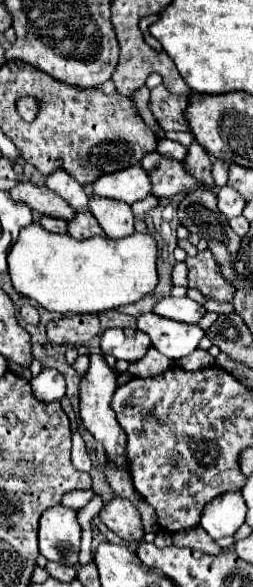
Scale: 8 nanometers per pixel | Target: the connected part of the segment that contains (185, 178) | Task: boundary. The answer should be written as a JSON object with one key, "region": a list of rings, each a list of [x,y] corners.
{"region":[[[149,152],[141,160],[141,168],[151,180],[151,194],[159,198],[169,198],[177,192],[191,192],[199,188],[199,182],[185,172],[183,164],[161,156],[159,152]]]}

